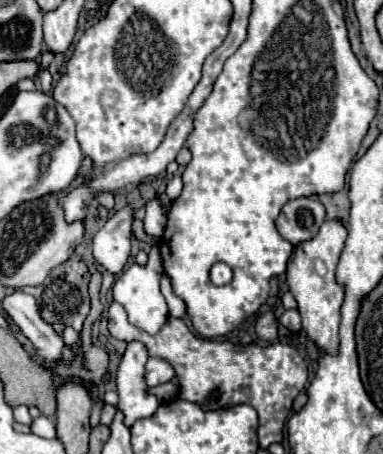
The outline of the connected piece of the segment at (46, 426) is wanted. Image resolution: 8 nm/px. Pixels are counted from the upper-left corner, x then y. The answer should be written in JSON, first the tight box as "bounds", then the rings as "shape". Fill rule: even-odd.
{"bounds":[30,416,56,438],"shape":[[[46,416],[36,418],[30,428],[32,428],[32,432],[34,432],[36,436],[42,436],[42,438],[56,438],[56,426],[54,426],[54,422],[48,420]]]}

